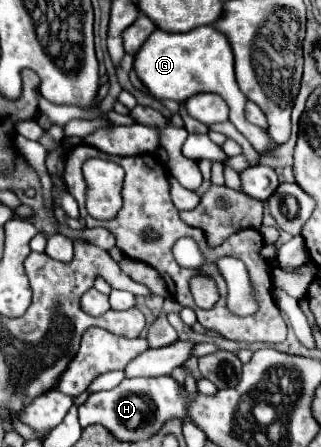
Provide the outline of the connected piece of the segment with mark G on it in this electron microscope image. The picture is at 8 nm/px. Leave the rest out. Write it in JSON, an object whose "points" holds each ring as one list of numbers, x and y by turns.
{"points":[[199,26,191,32,165,32,157,28,135,54,135,70,141,82,155,98,185,102,187,98,201,92,219,94,231,108,231,122,251,142,259,158,273,154,269,134,263,128,257,128,245,120,247,98,243,96,235,82,233,52,227,36,219,32,215,26]]}

